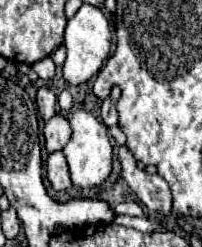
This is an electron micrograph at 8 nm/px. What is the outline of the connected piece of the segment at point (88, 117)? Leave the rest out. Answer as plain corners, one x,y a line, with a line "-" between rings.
73,109
67,115
67,121
71,125
71,139
63,147
63,155
69,163
71,181
77,187
97,187
101,185
109,173
111,173
111,161
113,161
113,147
109,141
109,129
105,123
97,121
89,111
85,109

